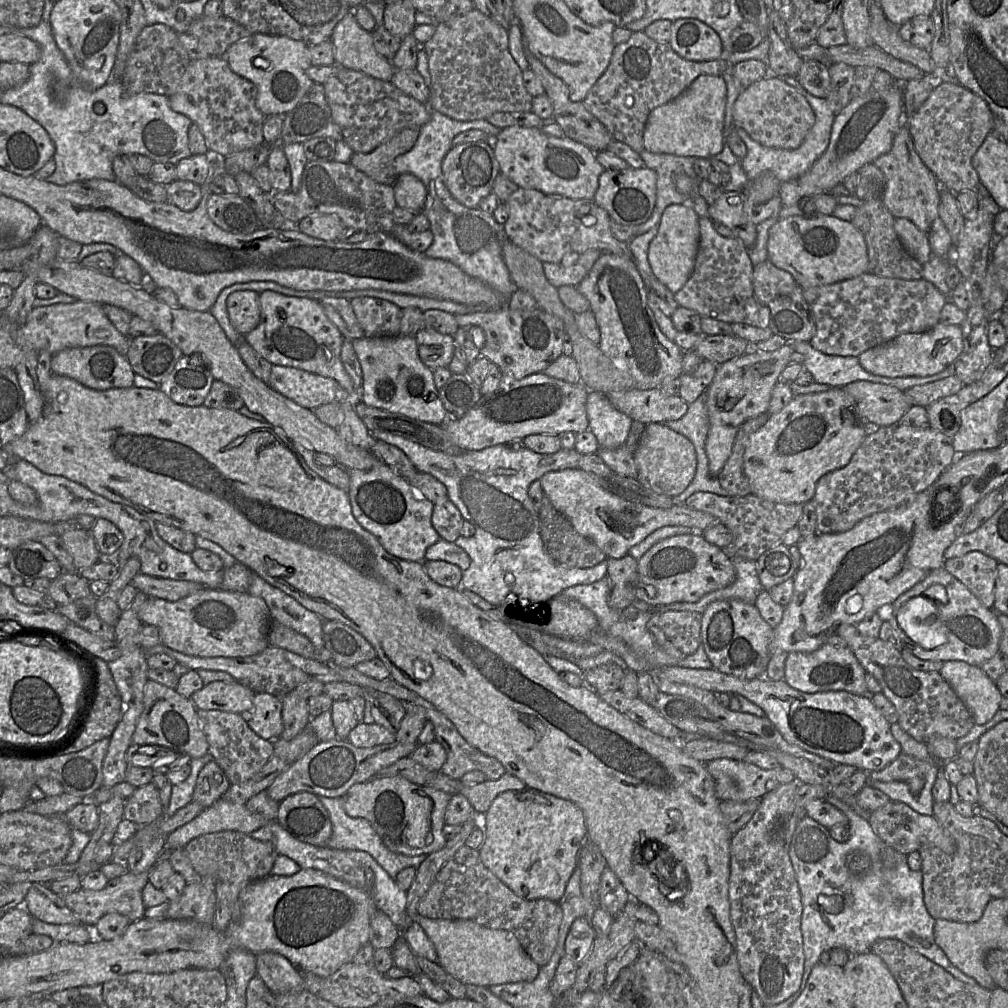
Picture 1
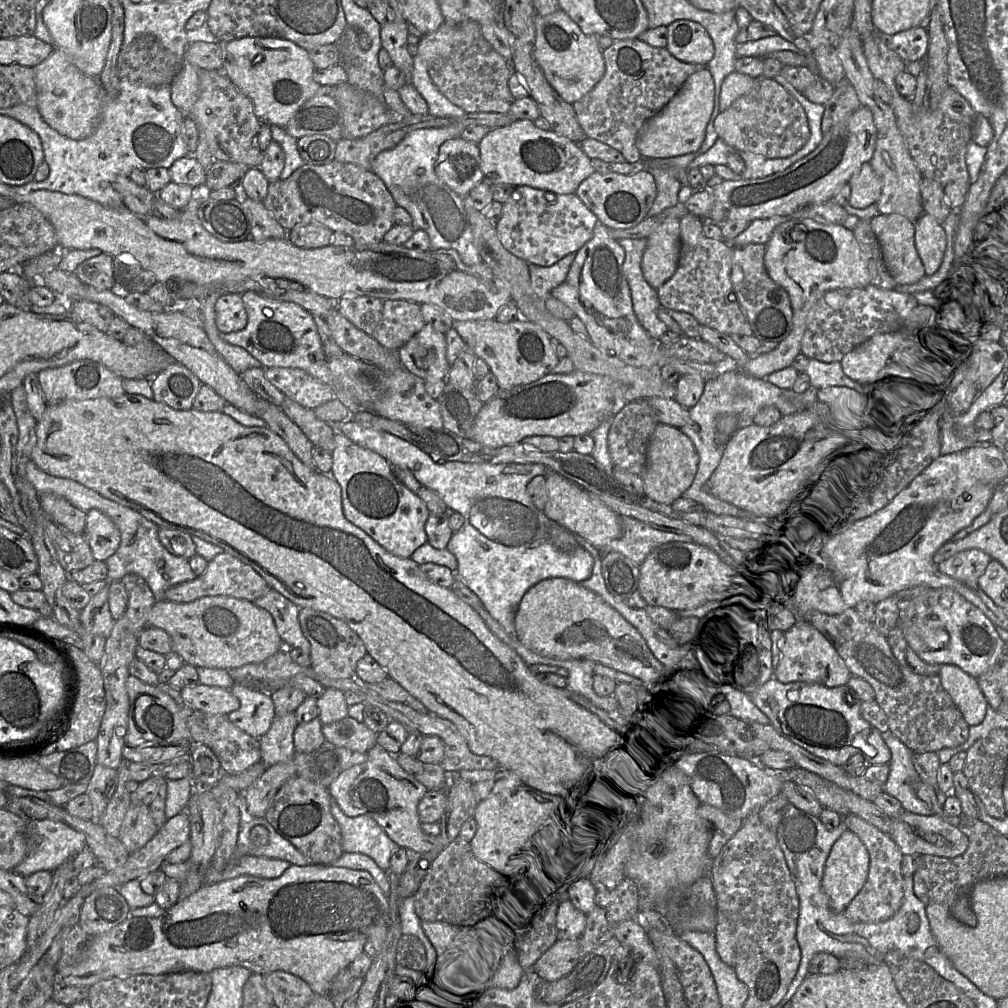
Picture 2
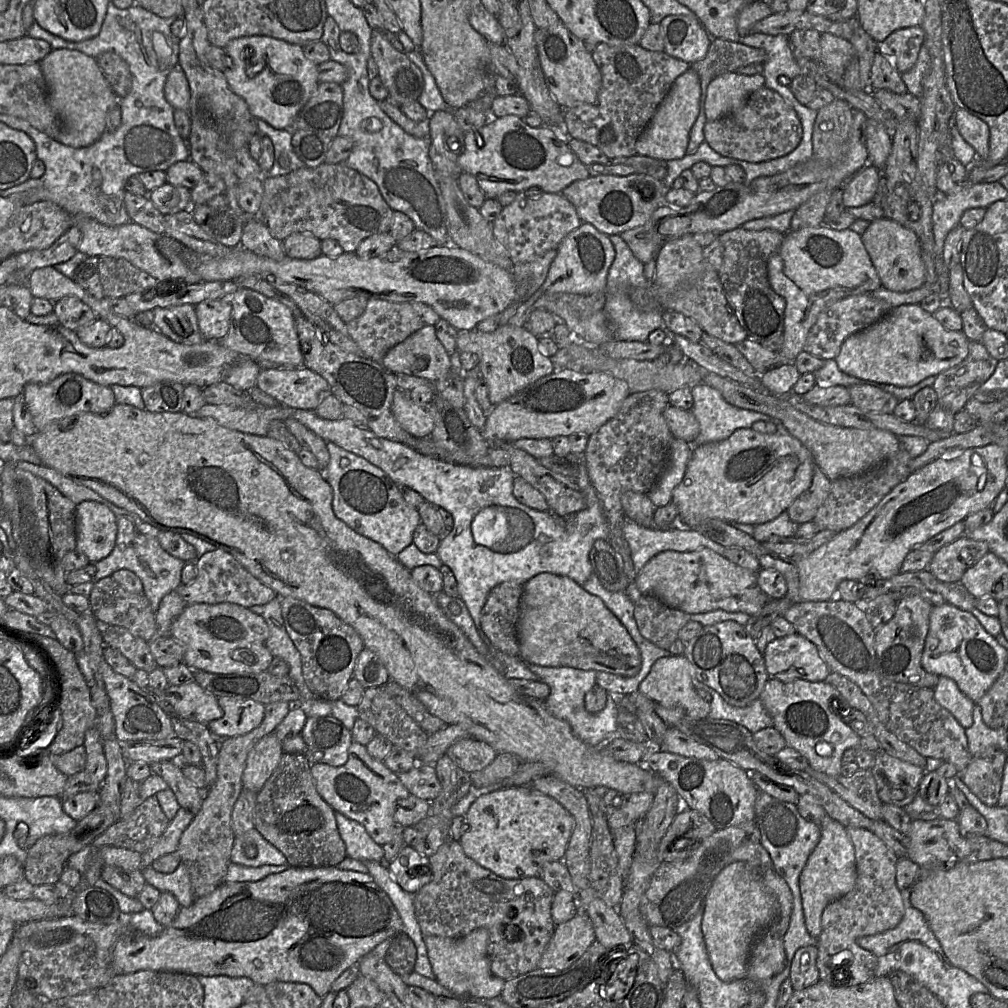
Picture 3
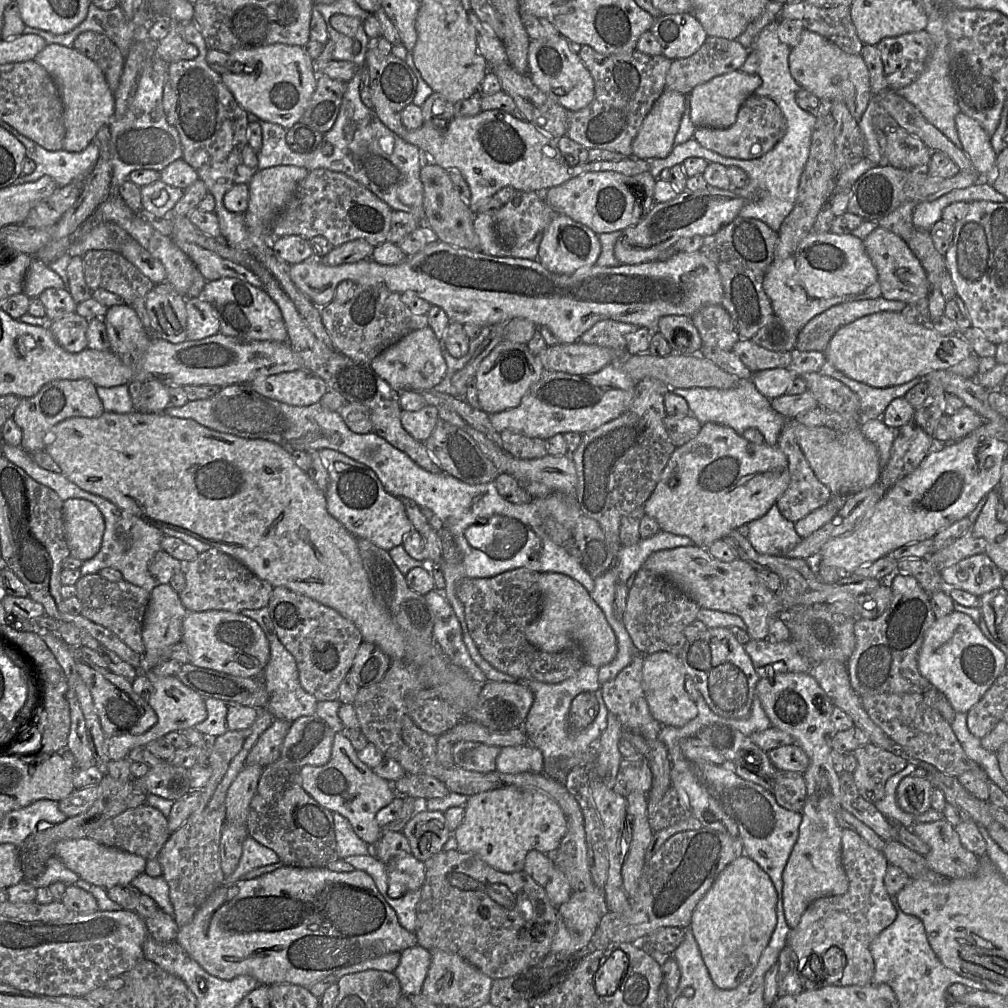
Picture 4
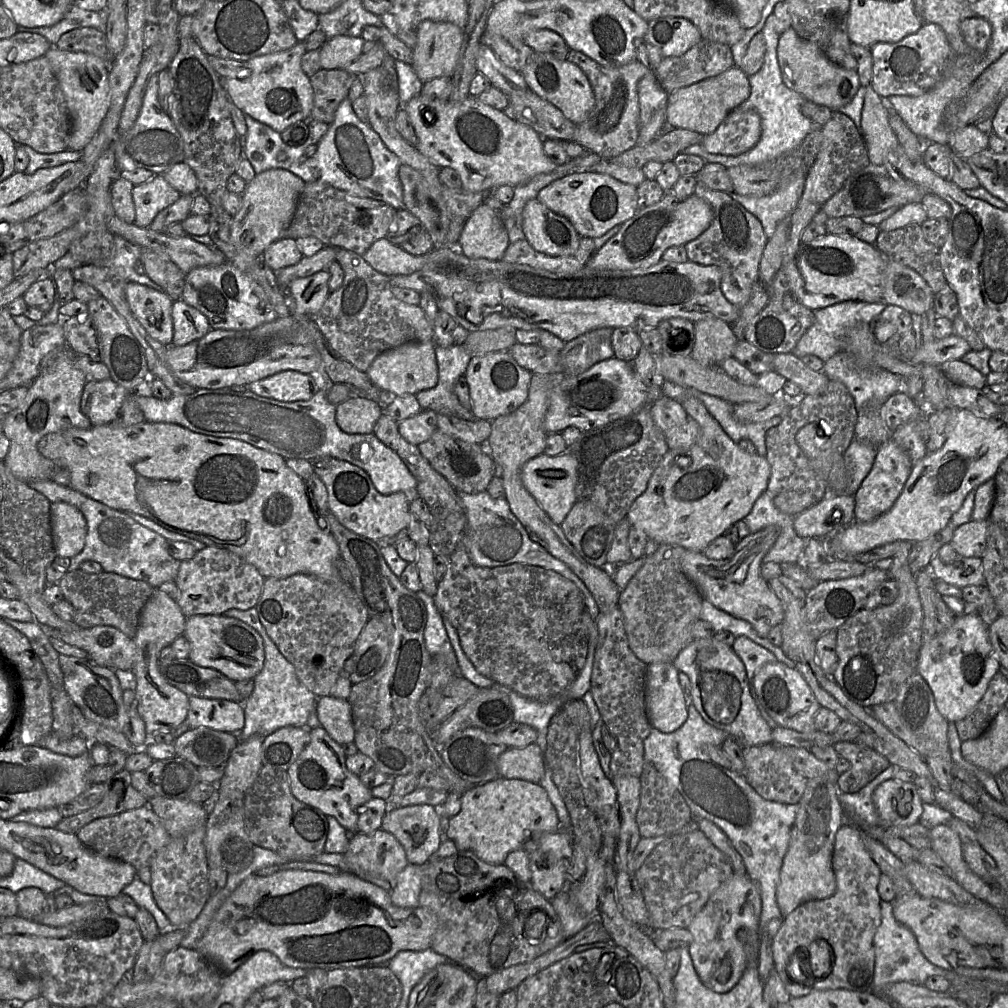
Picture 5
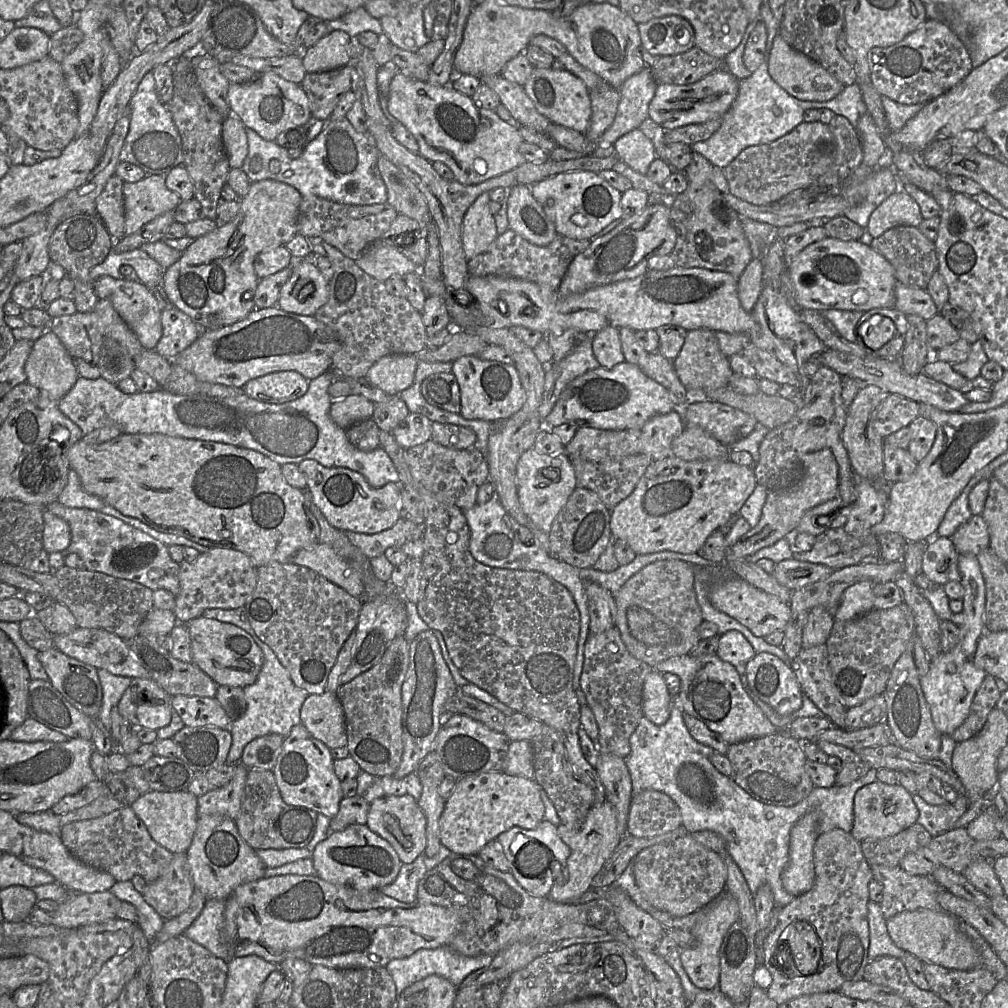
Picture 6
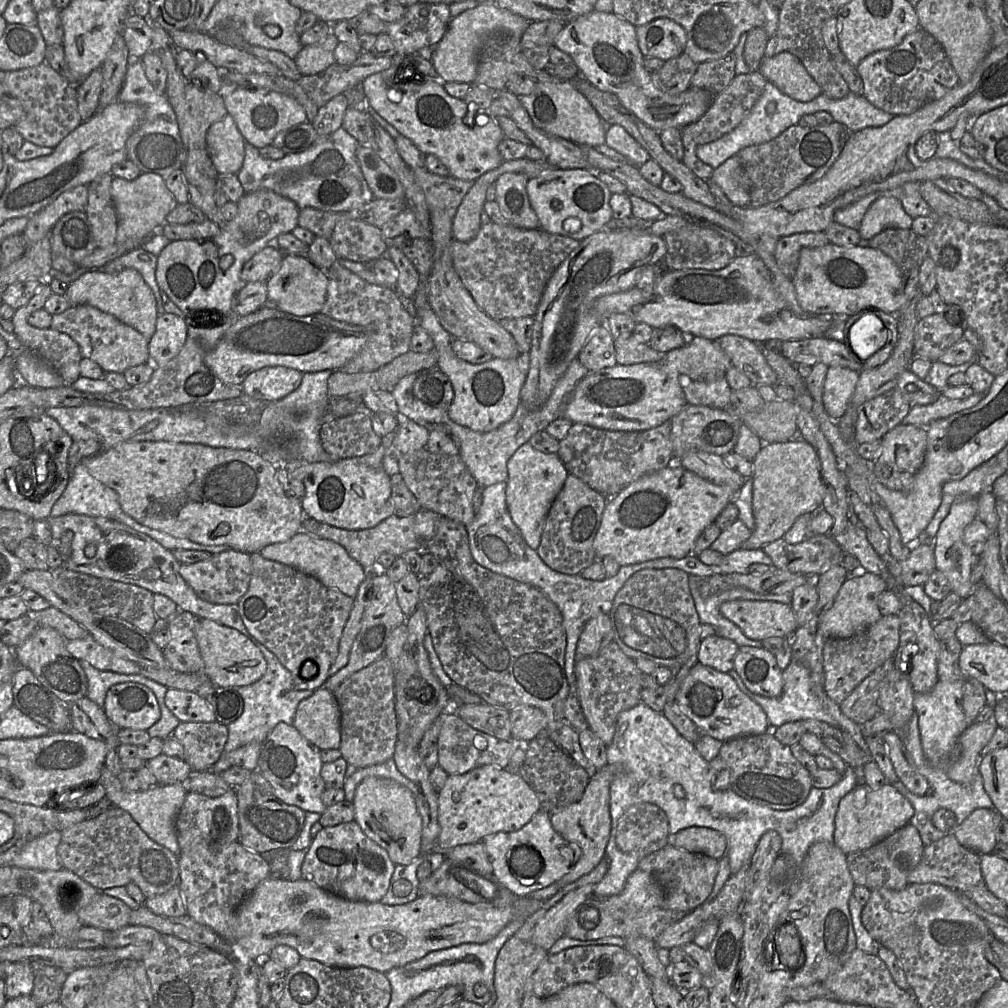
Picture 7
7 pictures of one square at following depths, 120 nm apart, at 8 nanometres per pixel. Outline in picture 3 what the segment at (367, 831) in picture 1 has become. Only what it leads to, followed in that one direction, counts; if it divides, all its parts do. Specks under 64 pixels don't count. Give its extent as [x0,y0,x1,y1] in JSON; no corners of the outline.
[334,811,383,862]

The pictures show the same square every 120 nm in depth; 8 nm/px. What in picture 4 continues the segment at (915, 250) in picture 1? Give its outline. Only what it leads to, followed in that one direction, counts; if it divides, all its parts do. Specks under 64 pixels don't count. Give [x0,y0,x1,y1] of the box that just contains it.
[863,226,927,304]

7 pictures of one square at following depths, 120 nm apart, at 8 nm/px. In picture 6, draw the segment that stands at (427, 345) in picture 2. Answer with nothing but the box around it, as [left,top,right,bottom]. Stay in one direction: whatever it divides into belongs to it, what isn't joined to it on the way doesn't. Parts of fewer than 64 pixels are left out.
[364,355,418,396]

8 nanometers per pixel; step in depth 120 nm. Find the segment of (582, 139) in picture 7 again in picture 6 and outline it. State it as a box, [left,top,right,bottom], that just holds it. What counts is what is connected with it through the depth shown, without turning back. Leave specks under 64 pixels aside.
[524,68,591,134]

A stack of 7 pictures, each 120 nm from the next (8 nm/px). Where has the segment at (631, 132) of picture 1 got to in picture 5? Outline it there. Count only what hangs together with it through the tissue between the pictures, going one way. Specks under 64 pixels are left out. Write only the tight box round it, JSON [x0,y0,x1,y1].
[566,49,652,159]

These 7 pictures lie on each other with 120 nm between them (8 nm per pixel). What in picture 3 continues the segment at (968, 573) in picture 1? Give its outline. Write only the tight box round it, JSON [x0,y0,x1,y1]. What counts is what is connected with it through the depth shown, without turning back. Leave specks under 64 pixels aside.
[927,535,988,582]

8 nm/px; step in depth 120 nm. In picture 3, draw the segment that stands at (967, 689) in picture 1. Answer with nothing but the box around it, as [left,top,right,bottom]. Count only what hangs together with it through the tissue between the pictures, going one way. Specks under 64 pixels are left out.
[933,676,975,728]

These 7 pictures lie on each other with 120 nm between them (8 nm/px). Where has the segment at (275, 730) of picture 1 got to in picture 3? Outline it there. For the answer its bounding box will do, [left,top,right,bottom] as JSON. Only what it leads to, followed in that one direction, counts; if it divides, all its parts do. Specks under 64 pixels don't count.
[207,697,265,739]

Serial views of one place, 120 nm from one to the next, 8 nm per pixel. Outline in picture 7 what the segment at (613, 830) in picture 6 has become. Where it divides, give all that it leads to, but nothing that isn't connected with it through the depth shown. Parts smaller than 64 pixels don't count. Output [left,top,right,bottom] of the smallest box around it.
[550,764,614,886]

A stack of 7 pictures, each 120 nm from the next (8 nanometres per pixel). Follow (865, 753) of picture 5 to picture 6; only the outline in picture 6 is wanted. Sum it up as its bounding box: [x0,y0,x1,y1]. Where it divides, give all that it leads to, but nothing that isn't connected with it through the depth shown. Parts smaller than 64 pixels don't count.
[816,741,872,786]

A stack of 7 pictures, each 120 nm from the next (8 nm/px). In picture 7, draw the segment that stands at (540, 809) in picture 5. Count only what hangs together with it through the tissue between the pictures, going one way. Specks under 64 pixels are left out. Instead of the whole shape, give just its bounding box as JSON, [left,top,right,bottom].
[438,765,540,849]

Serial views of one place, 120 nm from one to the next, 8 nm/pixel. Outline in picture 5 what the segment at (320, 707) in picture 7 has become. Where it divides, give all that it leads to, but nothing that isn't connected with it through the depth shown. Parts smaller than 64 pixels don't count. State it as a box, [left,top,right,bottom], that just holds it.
[315,696,354,745]

